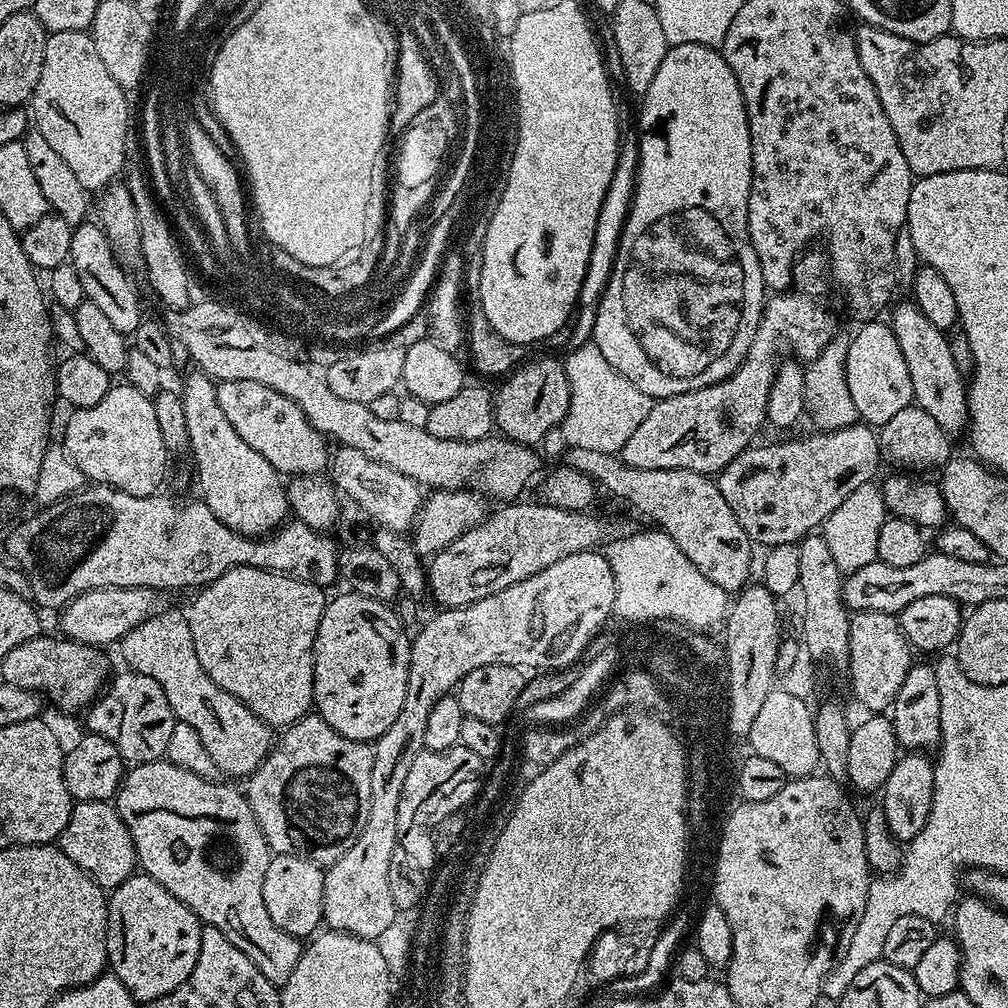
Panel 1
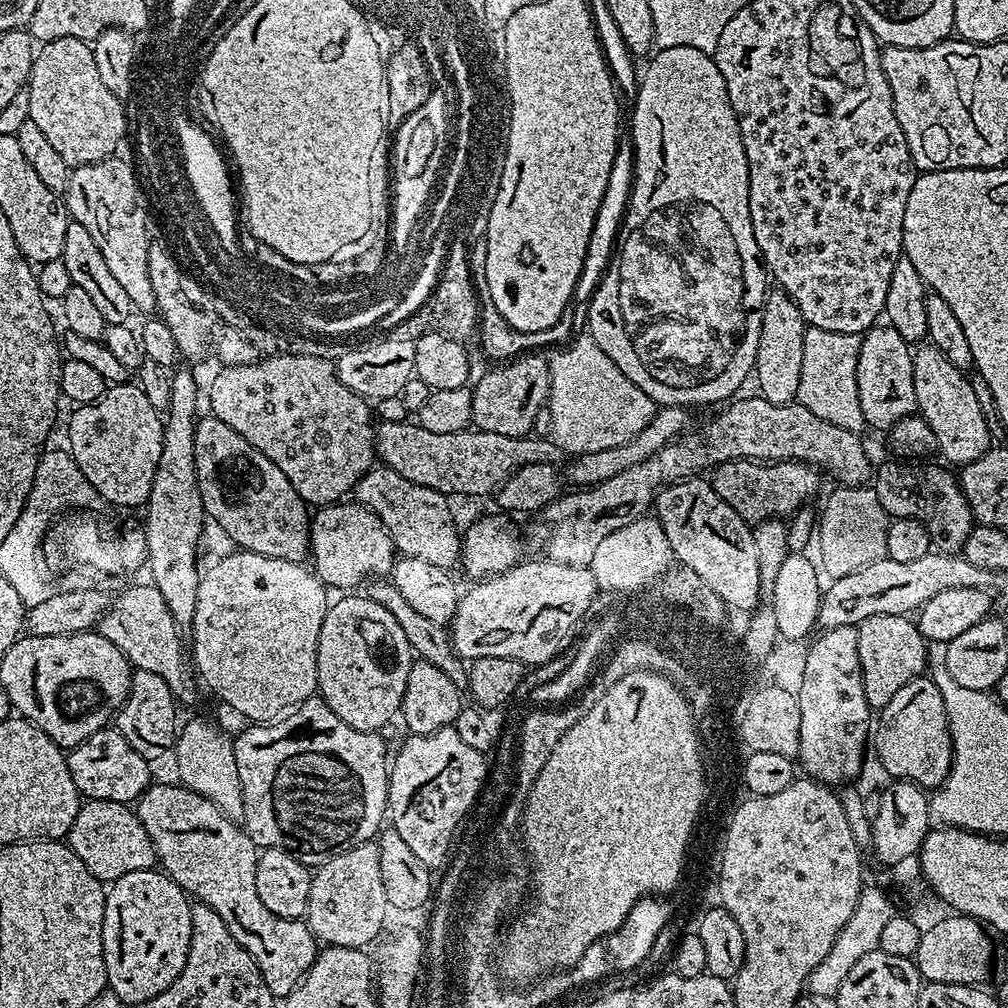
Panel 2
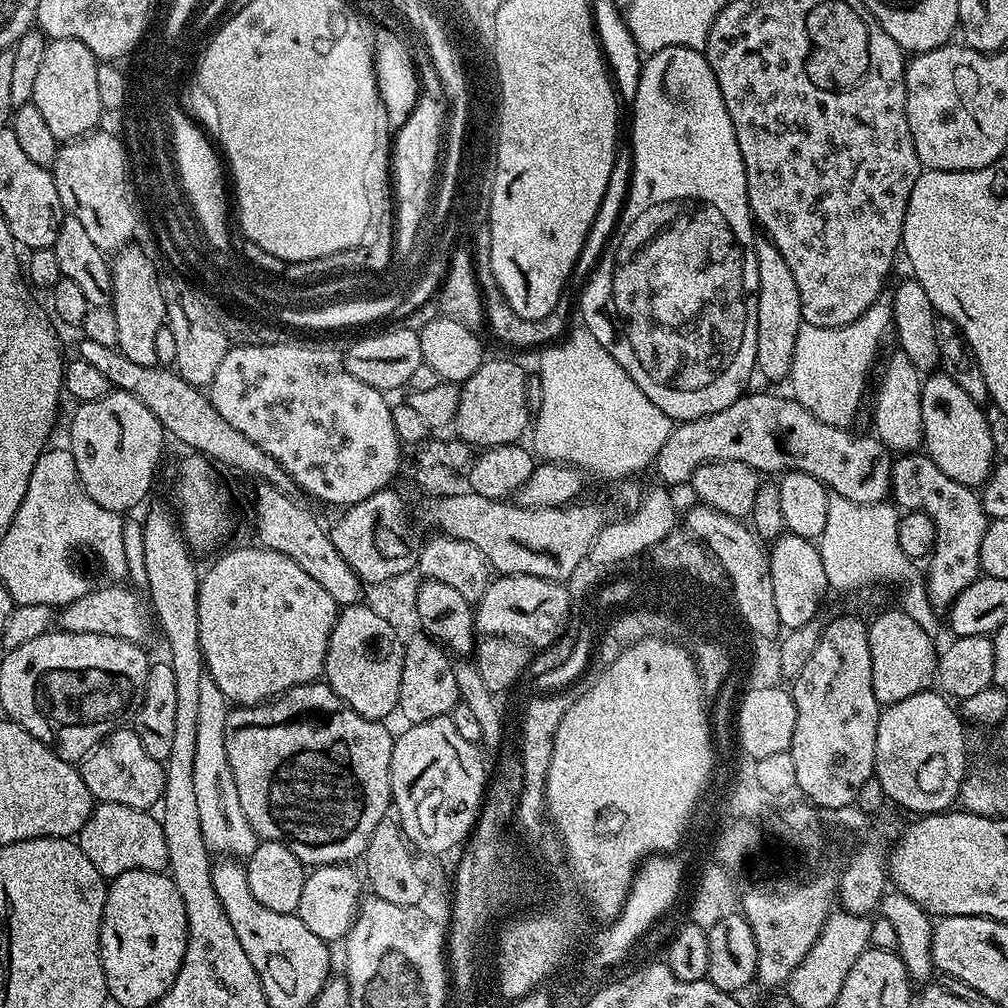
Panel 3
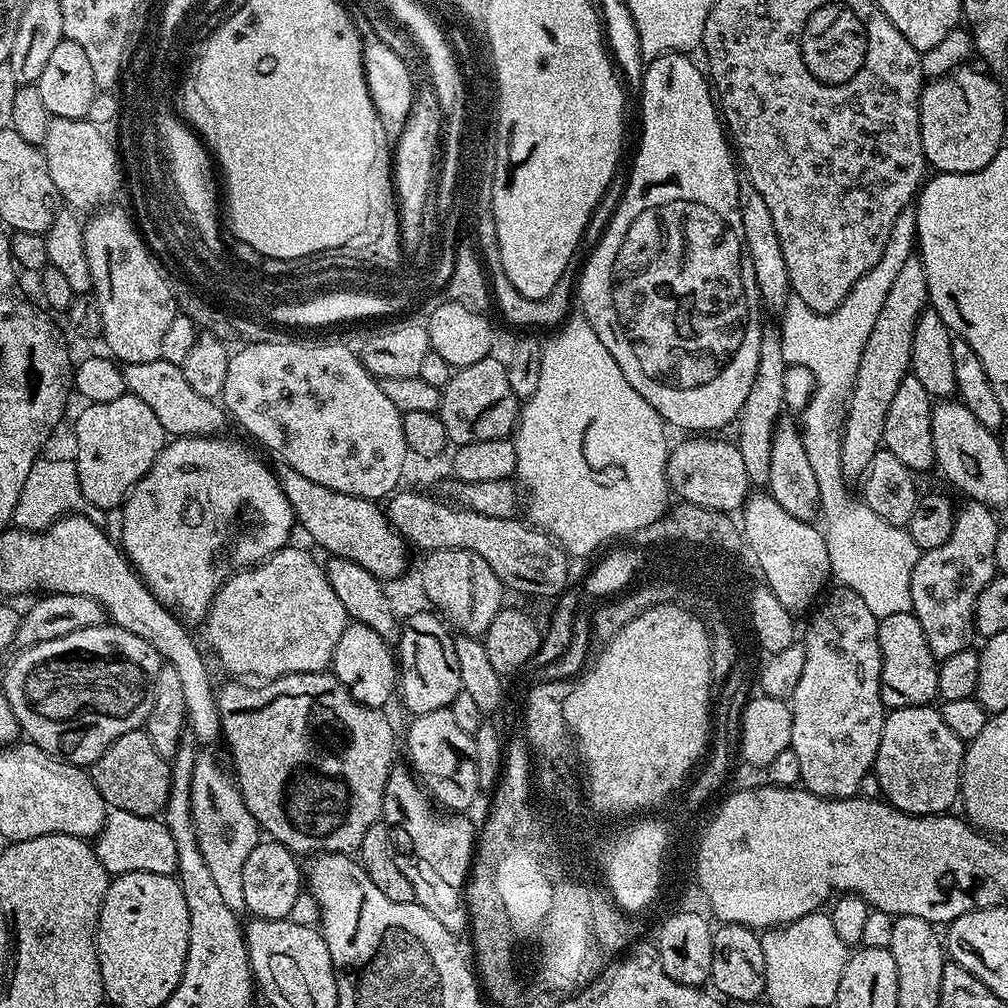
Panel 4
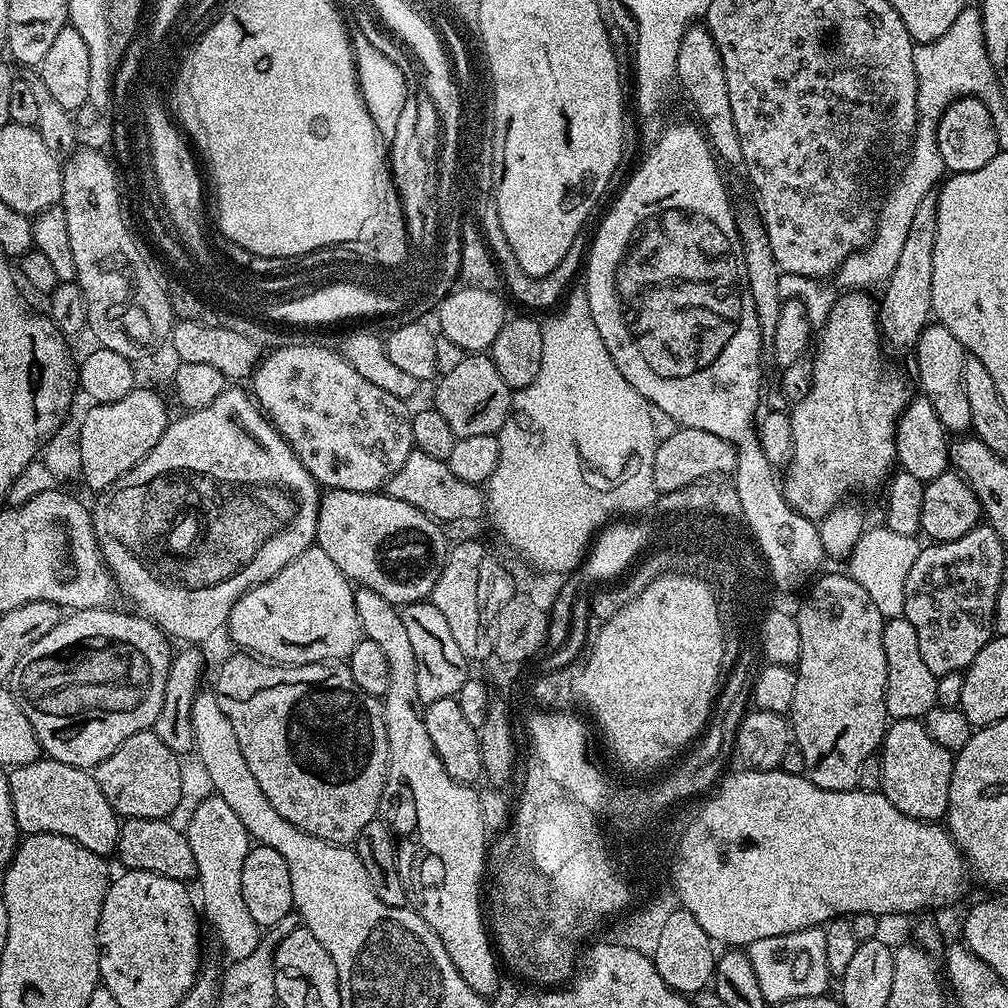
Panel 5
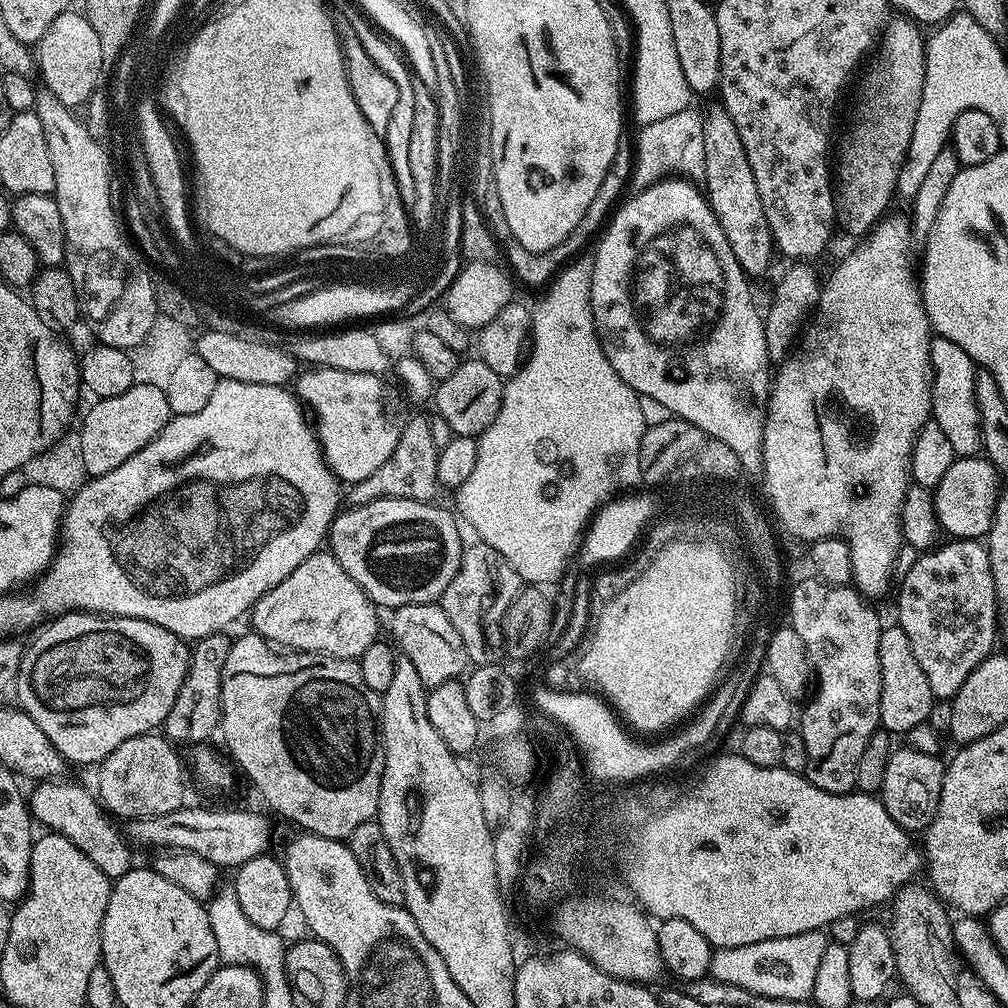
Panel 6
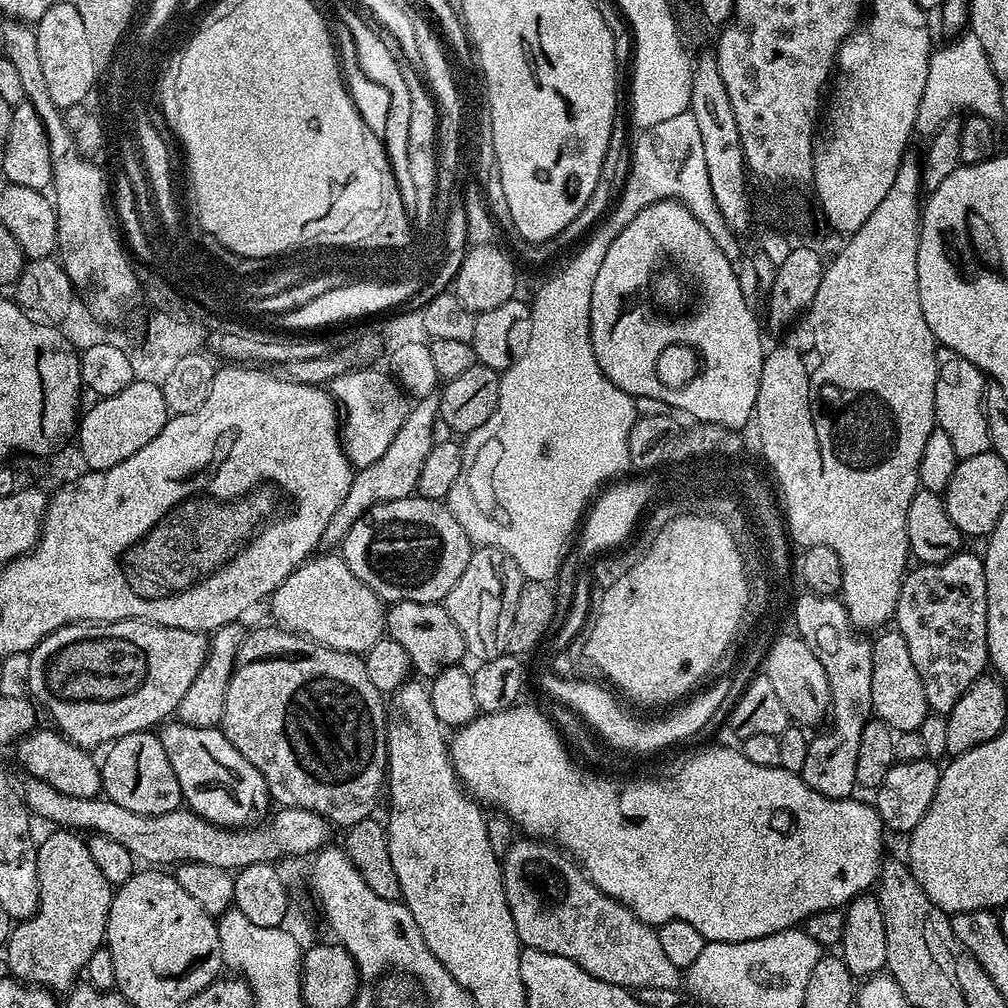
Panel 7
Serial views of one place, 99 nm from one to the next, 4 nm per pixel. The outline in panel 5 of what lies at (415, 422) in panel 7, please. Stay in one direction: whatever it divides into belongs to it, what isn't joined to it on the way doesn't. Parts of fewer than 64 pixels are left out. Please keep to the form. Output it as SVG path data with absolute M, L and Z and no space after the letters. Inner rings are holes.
M415 450L388 479L386 492L387 495L398 498L398 502L410 502L410 506L422 510L431 520L445 525L452 524L455 520L483 521L486 516L486 492L481 485L462 482L462 478L457 478L454 470L450 470L448 461L430 458L430 454Z

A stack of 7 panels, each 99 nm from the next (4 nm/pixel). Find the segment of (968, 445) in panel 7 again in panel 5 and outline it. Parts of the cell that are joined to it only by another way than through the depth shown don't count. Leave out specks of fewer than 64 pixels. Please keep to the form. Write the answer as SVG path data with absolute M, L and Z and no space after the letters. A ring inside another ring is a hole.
M929 322L922 330L914 349L916 376L920 379L919 391L930 398L930 406L938 414L942 426L950 434L964 434L971 429L970 401L966 399L966 386L962 386L962 366L966 355L962 342L950 334L950 330L939 322Z

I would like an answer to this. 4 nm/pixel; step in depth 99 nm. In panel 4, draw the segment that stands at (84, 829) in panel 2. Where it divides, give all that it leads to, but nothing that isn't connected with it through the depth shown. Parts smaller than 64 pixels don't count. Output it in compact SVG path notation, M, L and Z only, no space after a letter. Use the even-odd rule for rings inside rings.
M111 809L104 819L102 830L94 837L94 847L98 862L102 862L109 877L115 878L131 872L176 875L178 849L174 846L174 837L163 819L155 816L139 816L130 814L130 810Z

